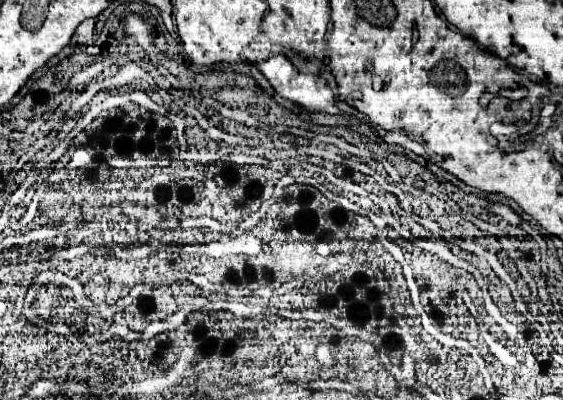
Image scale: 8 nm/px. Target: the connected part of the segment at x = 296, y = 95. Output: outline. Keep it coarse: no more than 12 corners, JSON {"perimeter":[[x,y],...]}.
{"perimeter":[[258,66],[282,98],[310,112],[342,114],[326,80],[286,66]]}

